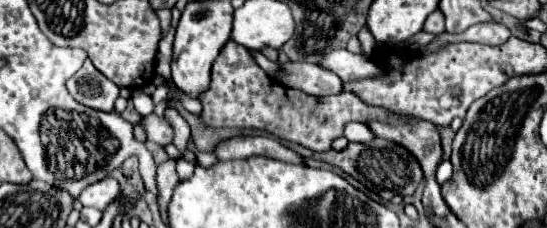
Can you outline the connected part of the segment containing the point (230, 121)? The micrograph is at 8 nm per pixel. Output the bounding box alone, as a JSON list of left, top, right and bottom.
[199,42,415,152]

